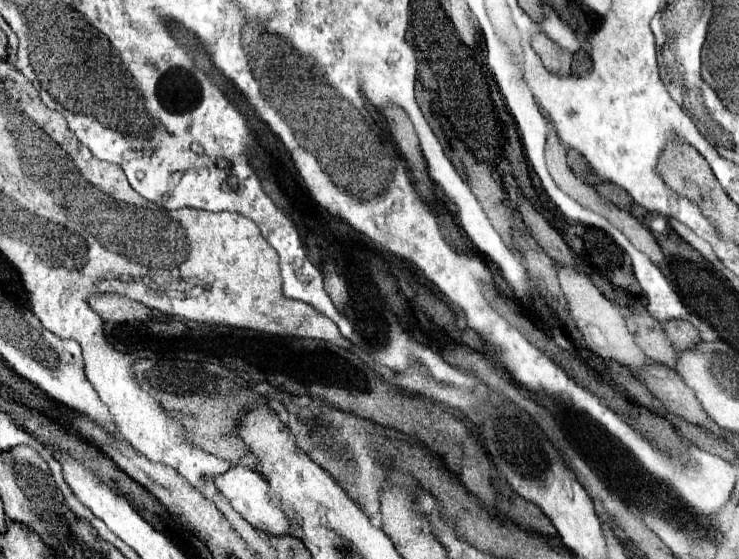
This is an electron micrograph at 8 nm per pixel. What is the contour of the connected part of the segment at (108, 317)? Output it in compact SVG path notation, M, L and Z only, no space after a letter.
M94 294L90 306L108 324L124 324L136 320L150 320L150 308L120 294Z

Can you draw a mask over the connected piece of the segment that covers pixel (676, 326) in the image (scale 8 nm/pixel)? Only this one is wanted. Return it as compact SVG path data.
M684 320L666 322L666 324L664 324L664 330L666 330L670 342L674 344L674 348L676 348L678 352L680 352L680 350L696 348L696 346L702 342L698 330L696 330L690 322L684 322Z

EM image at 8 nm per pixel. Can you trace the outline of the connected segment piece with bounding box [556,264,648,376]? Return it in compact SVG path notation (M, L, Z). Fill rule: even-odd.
M556 264L556 270L558 270L560 286L570 304L570 312L586 340L586 346L590 350L594 350L596 354L600 354L600 358L618 362L620 366L626 366L634 376L638 376L638 372L648 364L648 358L634 342L634 336L630 334L620 310L600 294L600 290L590 282L590 278L586 274L580 274L574 268L564 268L558 264Z

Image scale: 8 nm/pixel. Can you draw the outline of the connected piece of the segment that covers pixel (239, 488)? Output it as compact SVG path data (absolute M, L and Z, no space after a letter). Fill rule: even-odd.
M238 464L234 466L234 470L228 470L226 474L218 476L216 478L216 486L218 490L230 500L232 508L248 522L252 524L258 532L264 532L264 534L270 534L270 536L290 536L292 528L290 528L290 518L270 500L268 496L268 482L254 470Z

